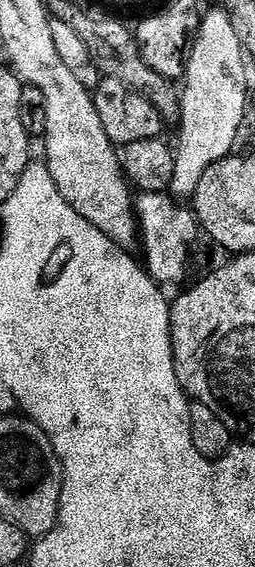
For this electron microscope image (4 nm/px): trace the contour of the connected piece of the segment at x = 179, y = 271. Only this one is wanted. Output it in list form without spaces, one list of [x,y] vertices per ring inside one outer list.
[[[168,193],[141,194],[135,200],[138,235],[142,240],[142,251],[148,254],[146,270],[157,283],[180,283],[188,275],[188,258],[192,255],[192,246],[202,232],[196,216],[183,202],[177,201]]]

